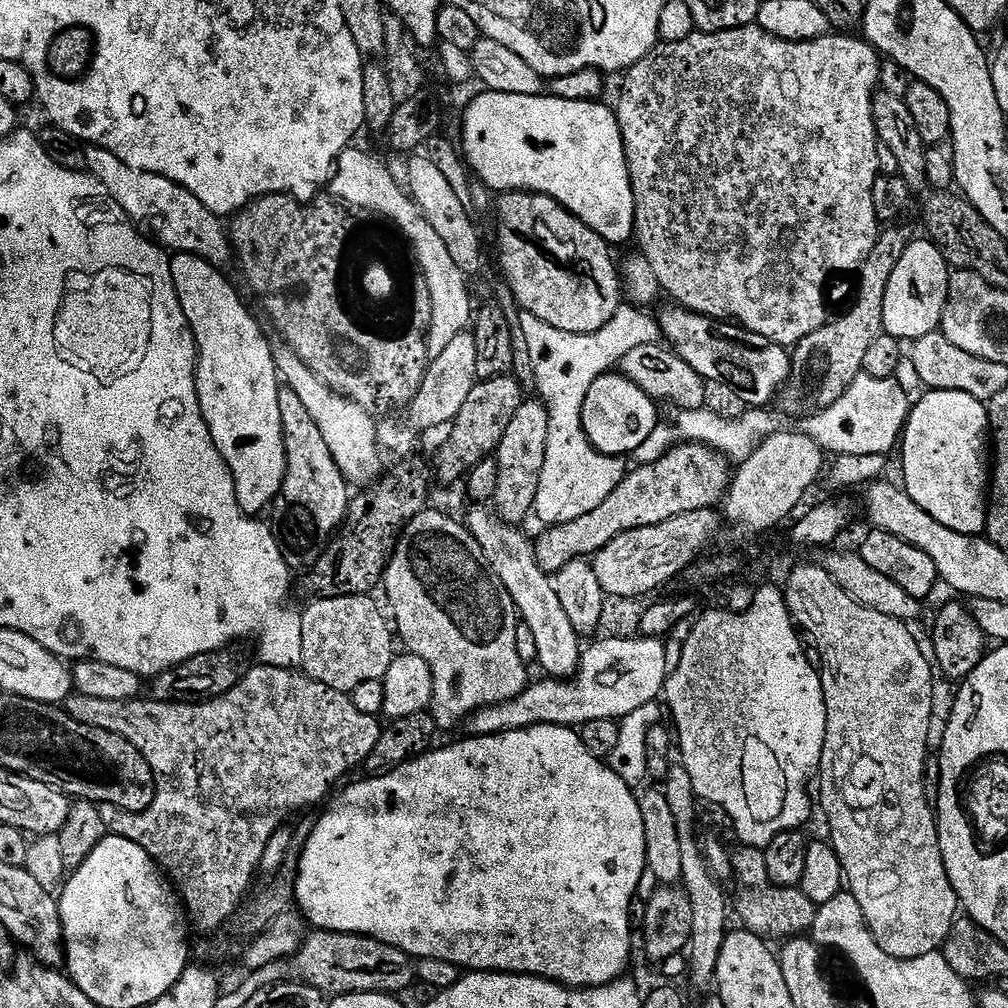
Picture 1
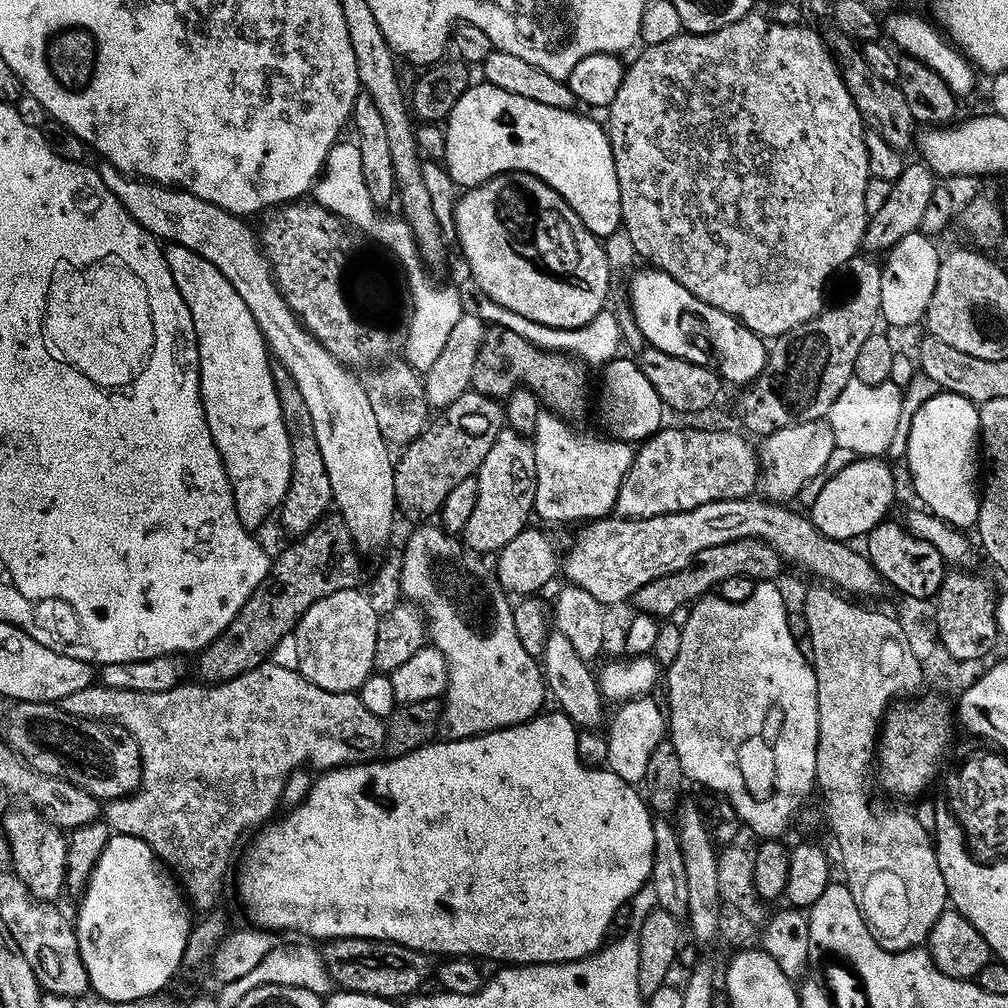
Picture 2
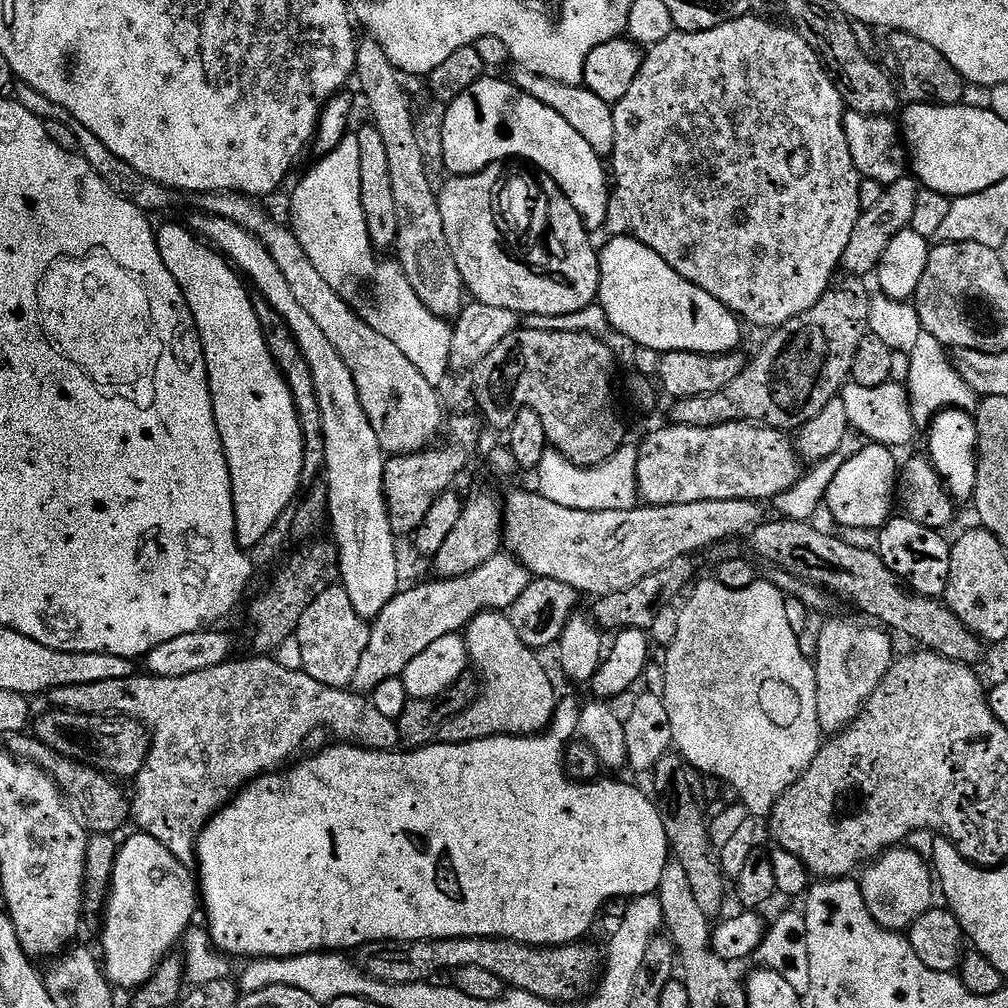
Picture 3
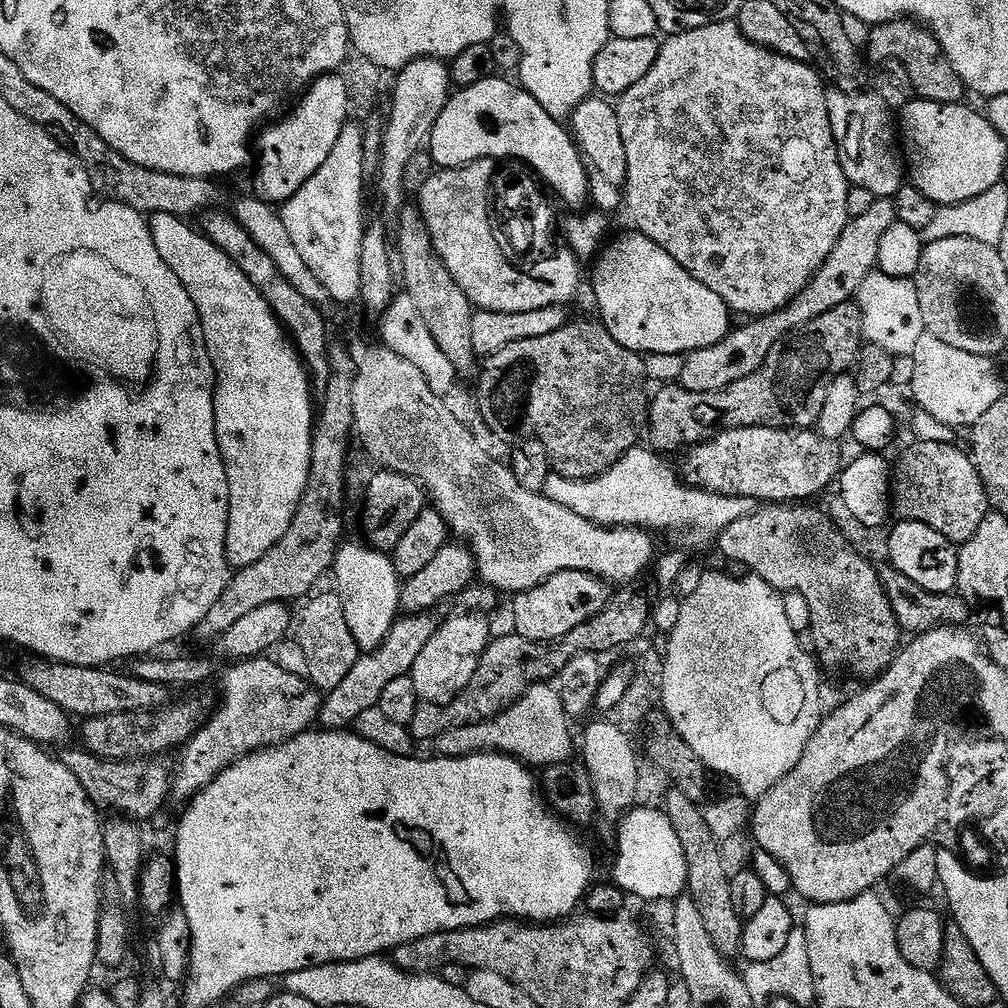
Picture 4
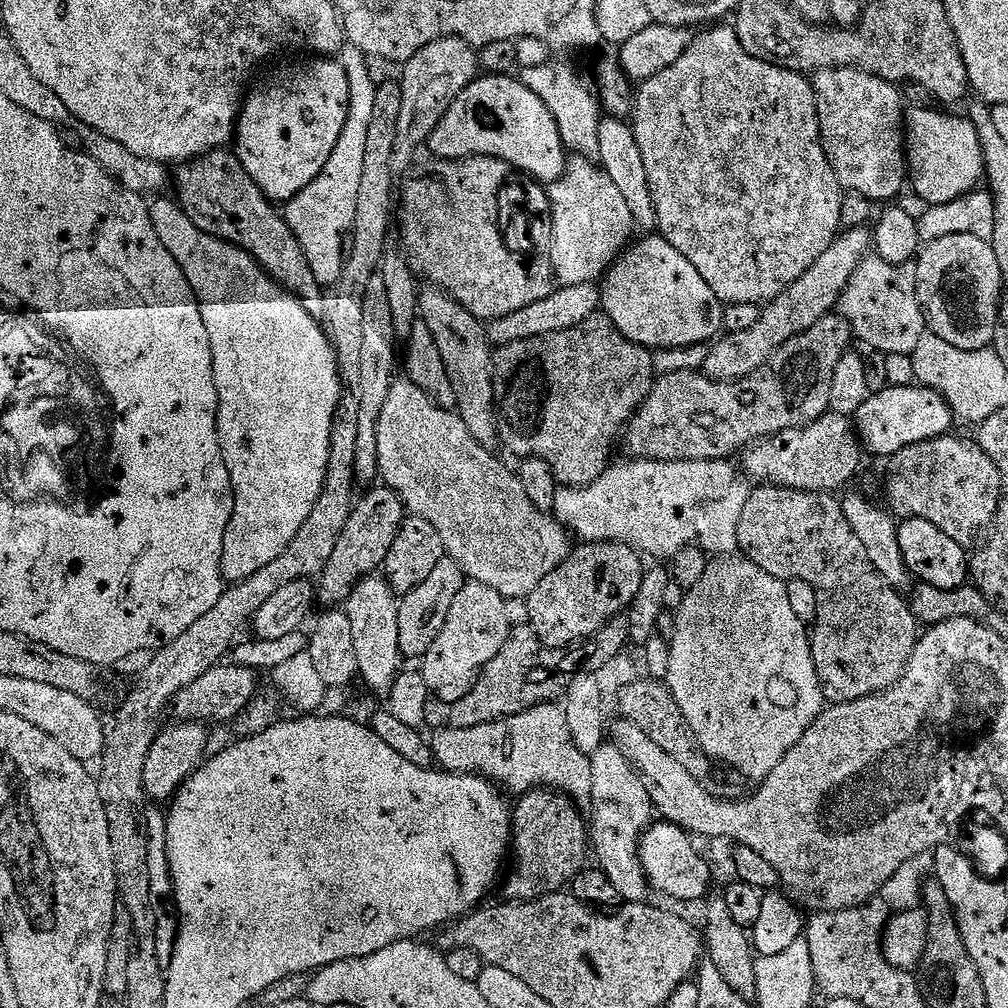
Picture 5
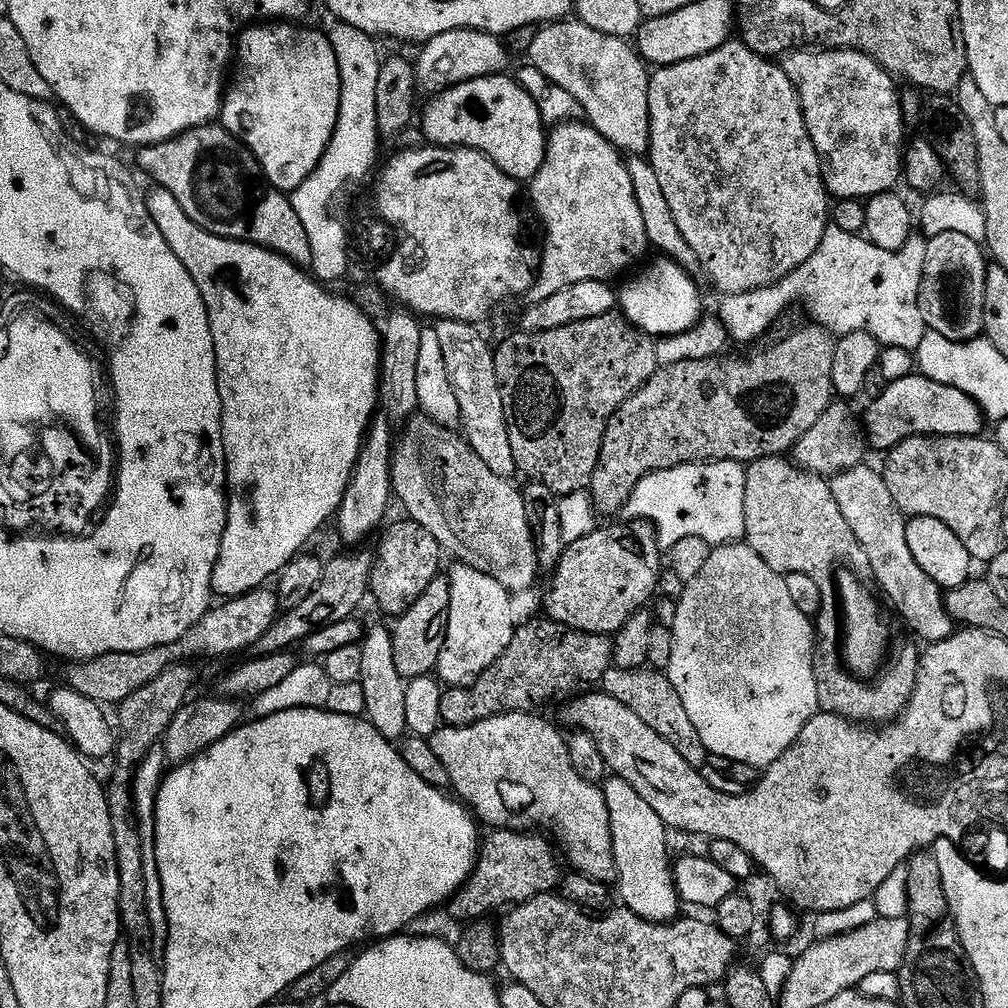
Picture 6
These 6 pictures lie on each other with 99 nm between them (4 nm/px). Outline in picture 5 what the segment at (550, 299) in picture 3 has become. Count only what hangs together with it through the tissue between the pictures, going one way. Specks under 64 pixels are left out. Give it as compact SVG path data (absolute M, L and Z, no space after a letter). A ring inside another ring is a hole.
M470 156L466 160L436 158L431 162L433 164L425 168L417 167L416 176L409 175L404 189L398 192L398 228L400 224L402 247L413 272L421 277L429 276L432 279L429 281L449 292L482 322L491 322L533 302L542 302L542 298L554 291L554 280L528 280L524 268L504 252L504 244L500 244L500 236L496 236L496 188L500 188L500 180L509 164L493 156Z

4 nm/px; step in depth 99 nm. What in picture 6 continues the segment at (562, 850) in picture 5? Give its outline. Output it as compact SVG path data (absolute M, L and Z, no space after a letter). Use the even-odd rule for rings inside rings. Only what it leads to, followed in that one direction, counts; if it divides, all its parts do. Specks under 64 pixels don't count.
M515 828L489 831L483 837L482 855L476 861L475 870L450 901L453 918L476 922L491 917L488 915L499 908L507 909L509 906L524 904L536 896L555 893L562 879L560 860L556 857L557 845L552 845L544 836L547 835L536 830Z

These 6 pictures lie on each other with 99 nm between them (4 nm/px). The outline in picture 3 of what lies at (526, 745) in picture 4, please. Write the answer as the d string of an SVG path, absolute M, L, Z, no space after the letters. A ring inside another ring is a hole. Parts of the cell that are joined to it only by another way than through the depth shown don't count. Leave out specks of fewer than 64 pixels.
M483 612L474 617L466 629L466 643L468 646L468 659L473 669L480 672L504 672L504 684L500 680L488 680L479 689L478 695L472 705L451 720L444 721L438 733L439 743L442 744L469 744L482 738L491 736L534 736L544 731L552 722L556 714L558 695L544 664L539 660L537 653L527 648L518 638L518 630L514 630L511 619L502 612Z

